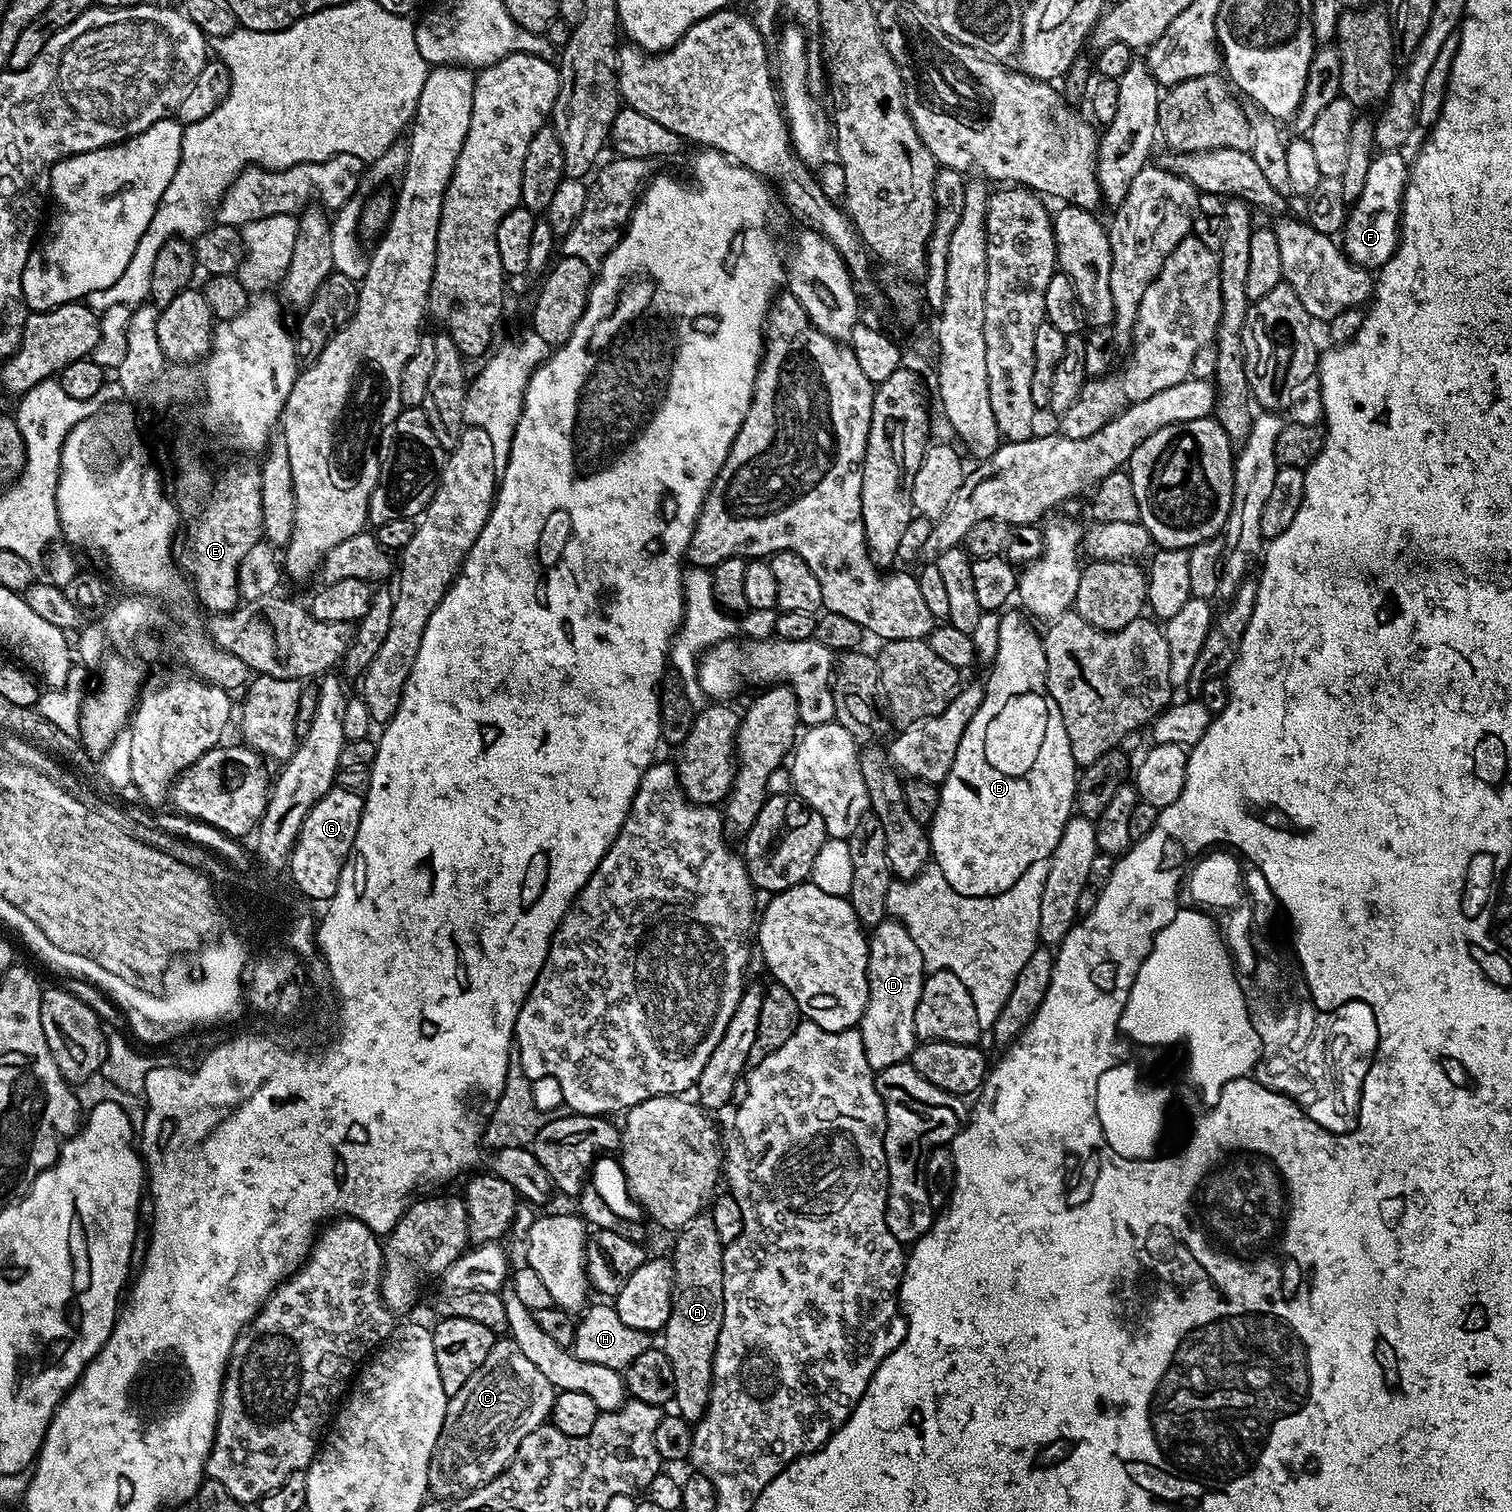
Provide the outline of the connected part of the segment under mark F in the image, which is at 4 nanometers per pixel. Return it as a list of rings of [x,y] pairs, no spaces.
[[[1381,151],[1373,155],[1370,170],[1366,173],[1366,183],[1362,185],[1362,194],[1358,194],[1356,203],[1348,209],[1348,221],[1342,233],[1342,251],[1354,264],[1360,264],[1369,270],[1379,270],[1396,252],[1396,243],[1400,241],[1400,203],[1404,201],[1404,187],[1408,181],[1409,161],[1400,157],[1399,151]]]

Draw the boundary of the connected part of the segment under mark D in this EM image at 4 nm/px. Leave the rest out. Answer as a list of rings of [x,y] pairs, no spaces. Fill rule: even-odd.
[[[886,918],[868,936],[868,1005],[858,1030],[866,1050],[866,1062],[874,1070],[903,1064],[918,1043],[914,1030],[914,1010],[922,994],[926,969],[914,938],[898,920]]]

